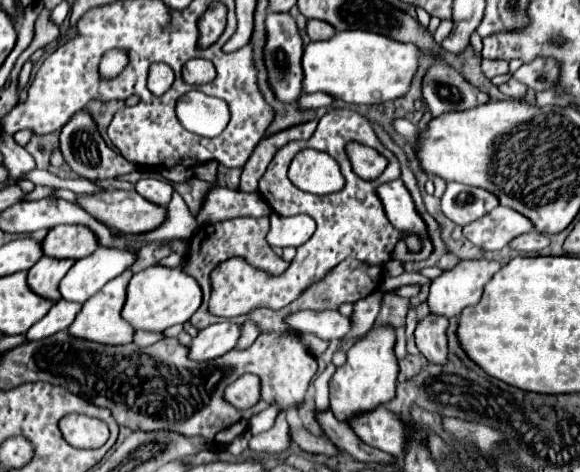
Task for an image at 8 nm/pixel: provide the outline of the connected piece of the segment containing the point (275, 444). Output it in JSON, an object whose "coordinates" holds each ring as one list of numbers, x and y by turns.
{"coordinates":[[286,411,278,413,272,429,260,435,252,435,250,439,250,449,258,453,280,453,288,449,288,445,290,445,290,429,286,423]]}

